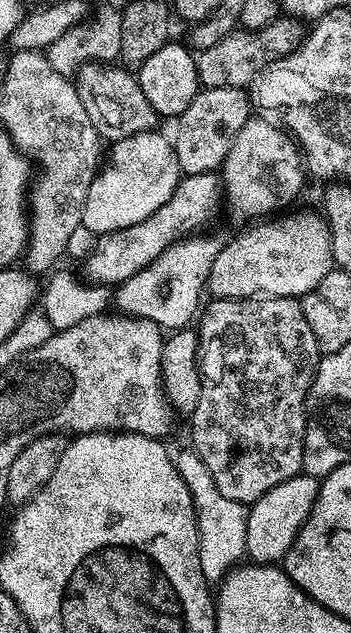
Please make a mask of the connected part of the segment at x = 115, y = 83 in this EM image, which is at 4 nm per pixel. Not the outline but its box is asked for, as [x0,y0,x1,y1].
[76,64,160,140]

